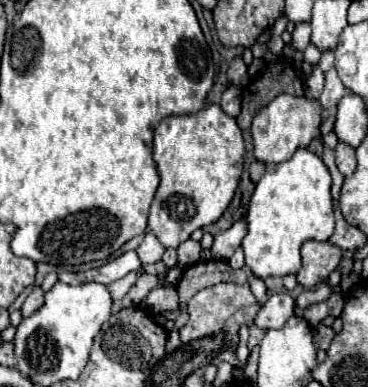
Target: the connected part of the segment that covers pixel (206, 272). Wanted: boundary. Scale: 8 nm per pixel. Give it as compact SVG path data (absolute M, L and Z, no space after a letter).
M201 260L187 270L183 270L183 276L177 284L179 292L179 318L175 320L177 328L183 328L189 320L187 312L187 302L191 296L195 296L199 290L209 288L219 282L235 282L243 284L247 282L247 272L245 270L233 270L225 260Z

